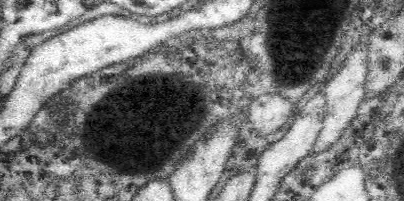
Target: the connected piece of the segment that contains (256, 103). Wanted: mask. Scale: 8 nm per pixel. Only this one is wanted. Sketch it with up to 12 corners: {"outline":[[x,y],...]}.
{"outline":[[278,92],[249,102],[246,116],[261,137],[286,124],[297,108]]}

